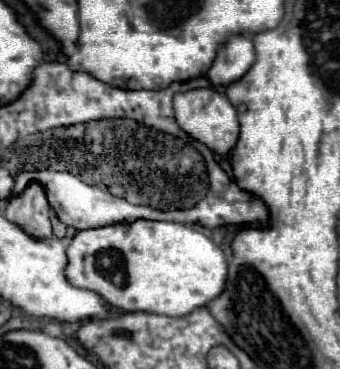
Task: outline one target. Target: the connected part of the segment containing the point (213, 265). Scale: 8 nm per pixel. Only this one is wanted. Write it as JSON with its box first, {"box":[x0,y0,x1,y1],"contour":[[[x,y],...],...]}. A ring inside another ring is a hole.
{"box":[65,221,229,317],"contour":[[[135,221],[131,225],[107,225],[103,229],[79,231],[71,239],[67,257],[69,265],[65,273],[73,285],[99,293],[113,307],[123,311],[145,311],[169,317],[185,317],[197,307],[207,307],[223,293],[229,271],[225,253],[204,234],[201,226],[167,221]],[[97,253],[107,255],[107,275],[103,275],[95,265]]]}

